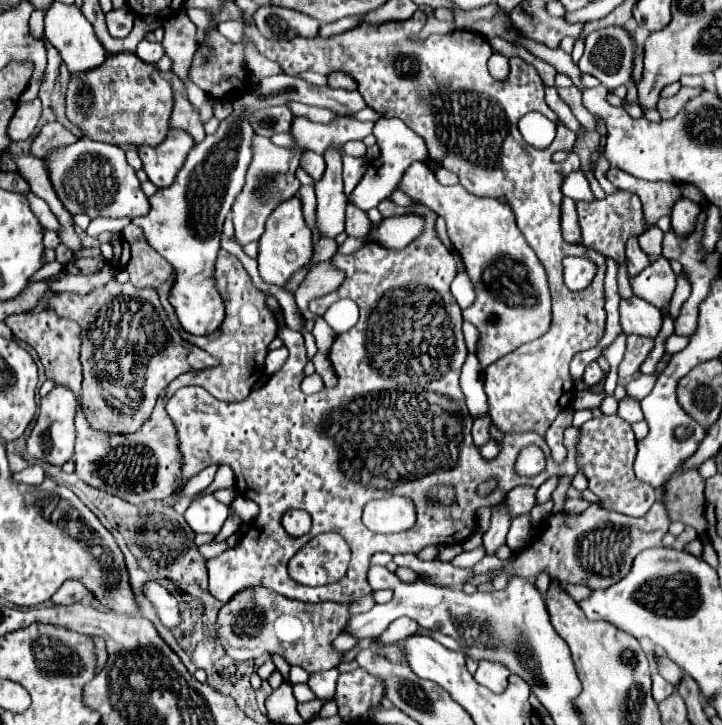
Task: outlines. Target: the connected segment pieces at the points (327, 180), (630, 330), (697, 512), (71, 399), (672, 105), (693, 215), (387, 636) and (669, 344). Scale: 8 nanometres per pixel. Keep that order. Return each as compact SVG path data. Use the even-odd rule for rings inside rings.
M333 148L325 152L327 172L323 174L323 180L315 184L317 194L317 232L319 238L335 238L343 232L343 220L345 220L345 206L347 196L343 192L343 180L341 180L341 150Z
M633 296L629 300L621 300L619 310L621 310L621 326L627 336L637 334L657 338L657 334L661 332L663 324L661 312L651 304L647 304L643 298Z
M691 470L691 472L685 472L679 478L671 480L667 484L667 492L663 492L663 502L665 502L667 510L669 510L671 520L673 522L679 520L679 522L683 522L687 526L693 526L697 530L697 534L705 532L705 514L703 514L703 502L705 502L705 498L703 498L703 488L705 488L703 478L699 476L697 470Z
M55 386L39 406L39 416L37 422L27 438L27 454L31 458L43 458L47 464L61 468L65 462L73 460L73 442L75 442L75 396L71 394L69 388Z
M681 88L675 96L671 98L661 98L659 104L657 104L657 112L661 114L661 118L671 119L671 116L675 116L679 112L679 108L683 108L683 104L691 98L691 96L697 96L701 90L699 88Z
M683 198L683 200L677 200L675 202L675 208L671 212L671 228L677 236L685 238L689 236L691 232L695 232L695 226L697 226L697 218L701 214L701 206Z
M399 618L389 624L389 628L379 636L379 640L383 644L395 644L395 642L411 636L417 630L419 630L419 624L415 624L413 620L407 620L407 618Z
M673 334L673 336L669 336L669 338L665 340L665 352L669 352L669 354L675 354L675 352L683 350L683 348L685 348L685 344L689 344L689 338Z

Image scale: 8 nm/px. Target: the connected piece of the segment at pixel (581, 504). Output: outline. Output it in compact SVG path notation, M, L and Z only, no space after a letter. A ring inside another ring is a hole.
M567 499L565 503L565 513L577 515L582 513L590 506L590 503L583 499Z

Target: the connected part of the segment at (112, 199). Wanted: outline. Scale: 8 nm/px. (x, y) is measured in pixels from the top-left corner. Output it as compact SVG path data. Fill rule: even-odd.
M79 138L75 144L51 152L47 170L59 200L71 214L83 212L89 218L95 216L143 216L149 210L149 198L141 190L141 182L135 170L127 164L125 152L119 146L103 144L87 138Z

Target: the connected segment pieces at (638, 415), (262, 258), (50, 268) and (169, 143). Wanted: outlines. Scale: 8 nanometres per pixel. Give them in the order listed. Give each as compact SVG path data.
M629 396L621 398L621 400L619 400L619 408L617 408L617 416L623 418L623 420L627 420L627 422L631 422L631 424L643 420L643 412L641 412L639 400L629 398Z
M293 196L291 200L279 204L279 208L275 208L275 212L269 216L267 224L265 224L265 234L259 240L259 274L267 284L277 284L283 286L287 282L287 278L303 268L313 252L313 242L311 242L311 230L307 228L303 214L301 214L301 200L297 196Z
M53 261L51 263L45 264L38 272L36 272L30 279L29 284L37 282L39 280L43 280L46 277L55 275L62 270L63 266L59 264L57 261Z
M171 128L167 140L157 148L139 148L139 158L149 180L157 188L171 186L193 144L195 142L187 132Z

